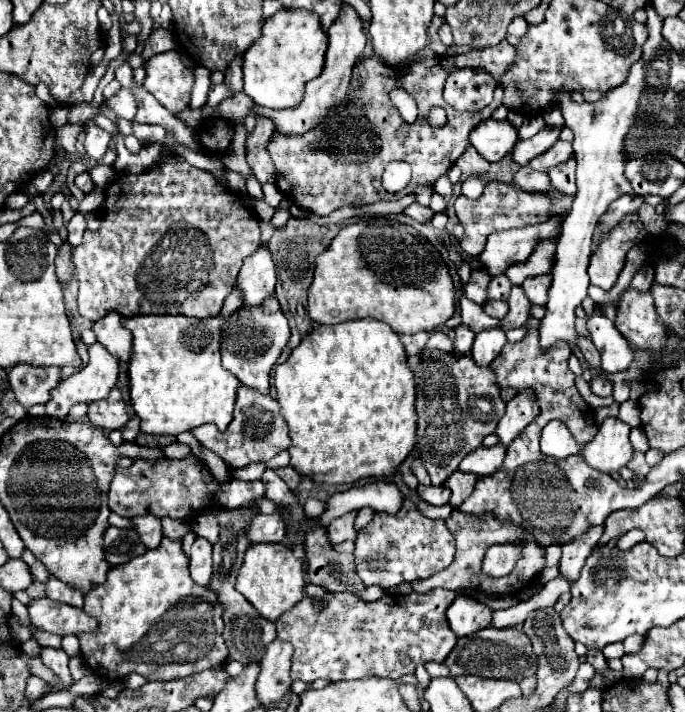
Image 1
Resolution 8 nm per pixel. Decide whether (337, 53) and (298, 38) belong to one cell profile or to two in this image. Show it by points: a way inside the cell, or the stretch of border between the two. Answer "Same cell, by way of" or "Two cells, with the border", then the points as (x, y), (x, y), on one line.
Two cells, with the border (259, 108), (283, 110), (296, 107), (301, 102), (307, 81), (318, 77), (323, 70), (328, 49), (327, 32)

